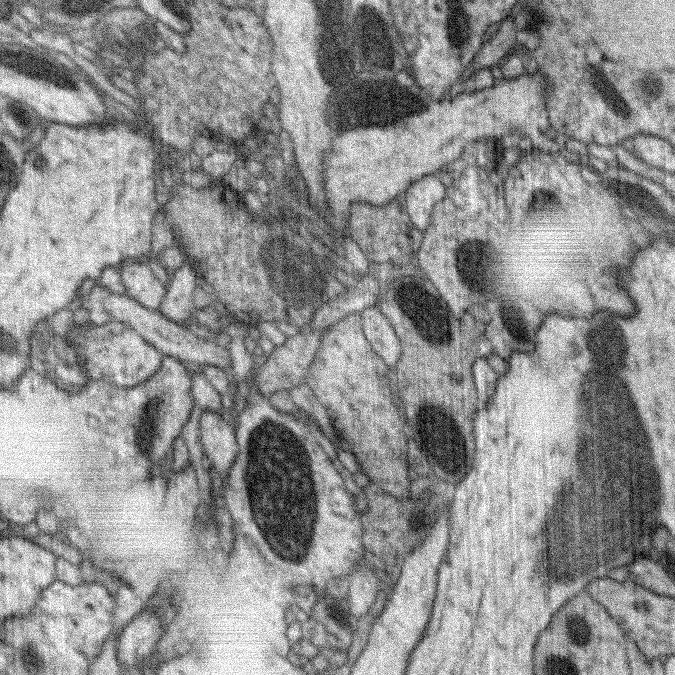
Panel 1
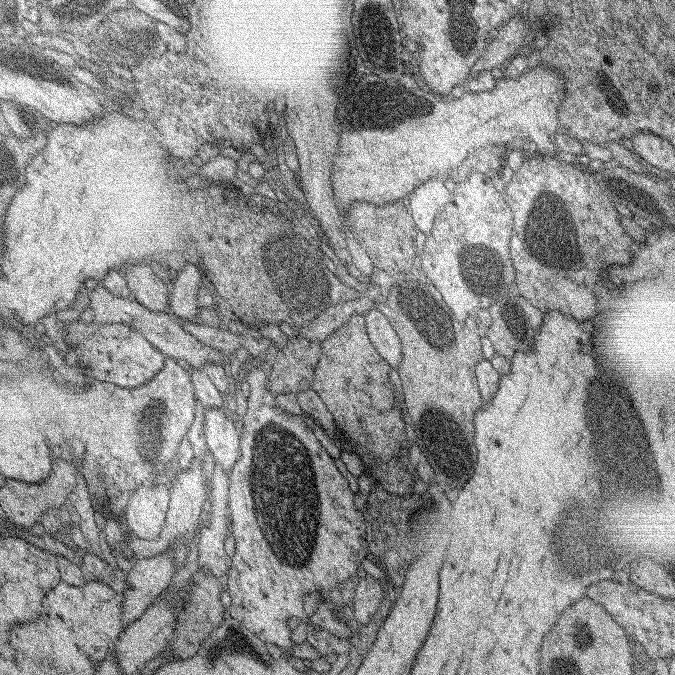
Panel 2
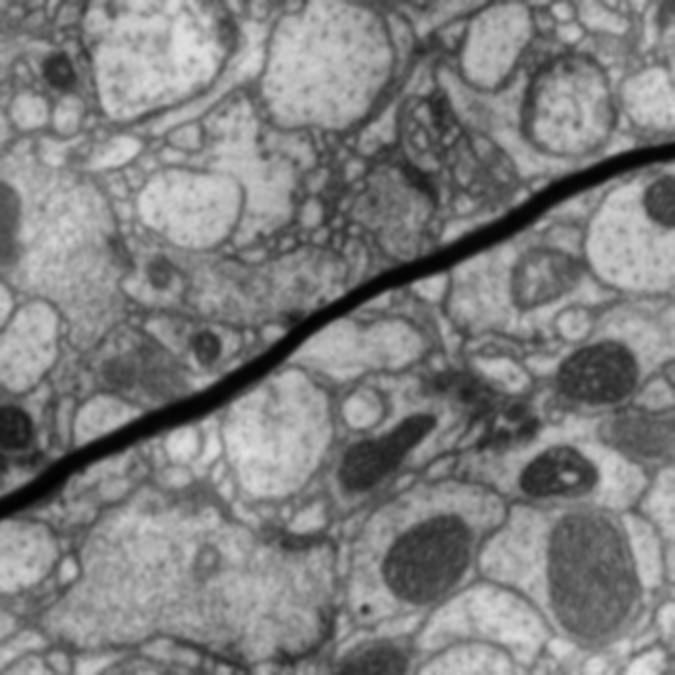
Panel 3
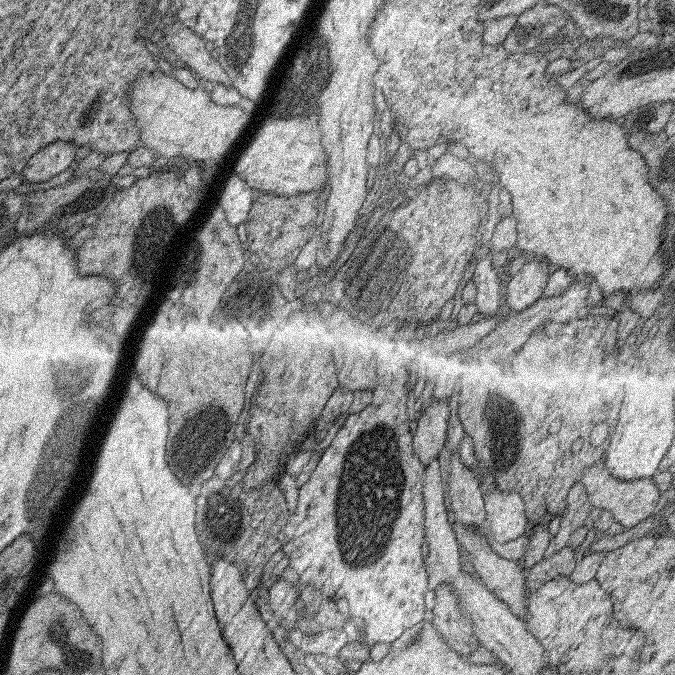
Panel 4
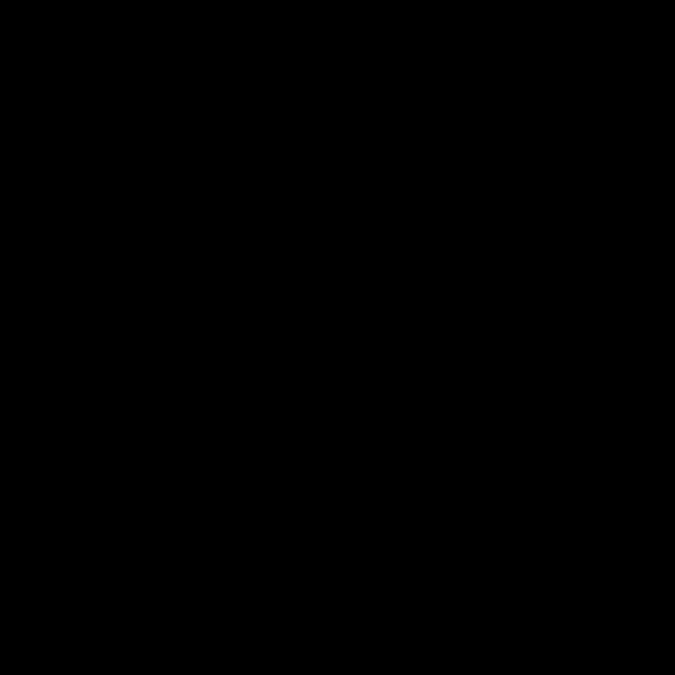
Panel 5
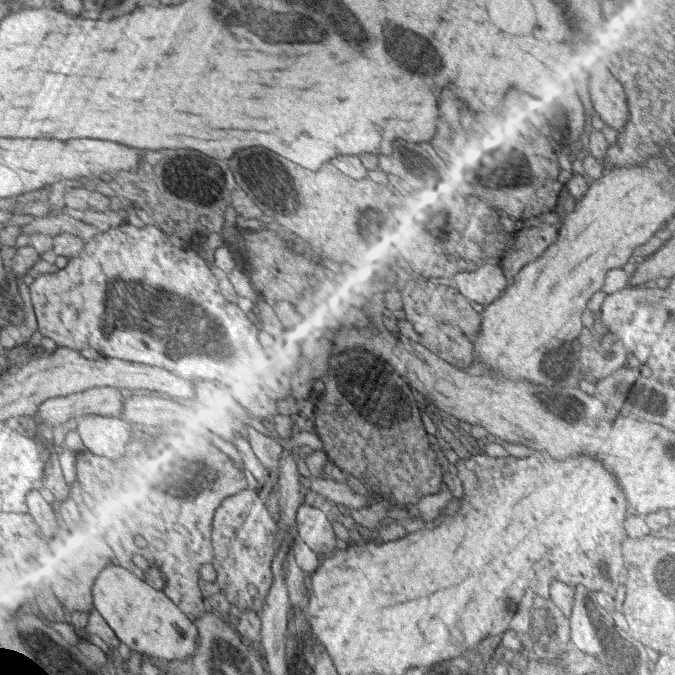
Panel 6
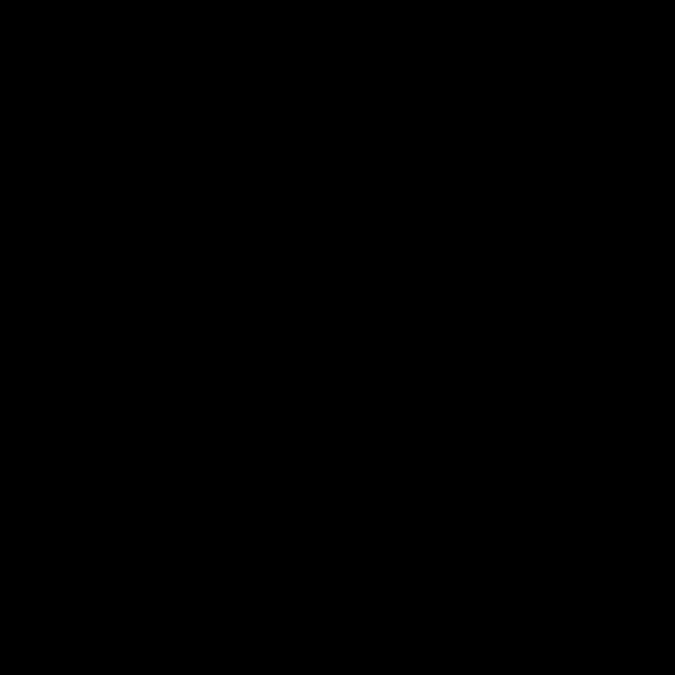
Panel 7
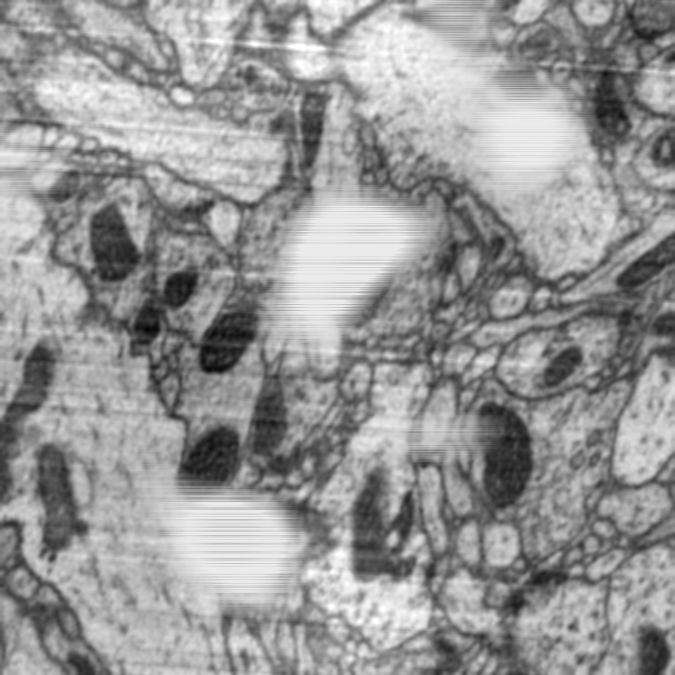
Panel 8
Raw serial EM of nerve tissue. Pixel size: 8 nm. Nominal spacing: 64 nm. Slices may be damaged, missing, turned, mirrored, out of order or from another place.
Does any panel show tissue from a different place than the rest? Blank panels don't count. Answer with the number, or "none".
3

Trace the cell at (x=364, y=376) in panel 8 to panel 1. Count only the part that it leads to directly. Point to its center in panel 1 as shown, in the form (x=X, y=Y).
(x=288, y=366)

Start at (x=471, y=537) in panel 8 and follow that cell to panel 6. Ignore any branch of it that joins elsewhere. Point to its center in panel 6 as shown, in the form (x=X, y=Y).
(x=57, y=409)

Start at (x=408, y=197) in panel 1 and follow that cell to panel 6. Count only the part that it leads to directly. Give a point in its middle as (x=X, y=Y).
(x=488, y=282)

